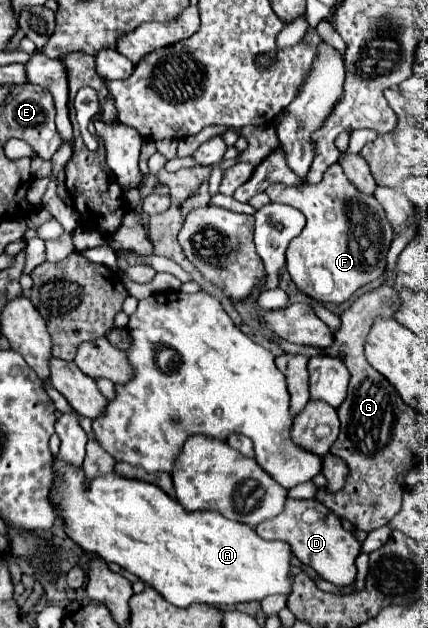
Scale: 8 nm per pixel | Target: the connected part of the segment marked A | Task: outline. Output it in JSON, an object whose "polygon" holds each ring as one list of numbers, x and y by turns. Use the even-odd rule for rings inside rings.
{"polygon":[[54,461,54,471,62,473,64,477,62,485,52,491,52,499,62,507,66,533,84,551,98,553,104,561,116,563,122,569,134,573,176,607,188,607,190,603,236,605,262,601,270,595,290,597,294,583,294,575,290,573,290,559,294,555,286,541,264,541,252,527,230,521,214,511,188,513,176,499,146,481,122,479,116,473,108,473,92,479,90,485,84,485,84,473,66,463]]}

